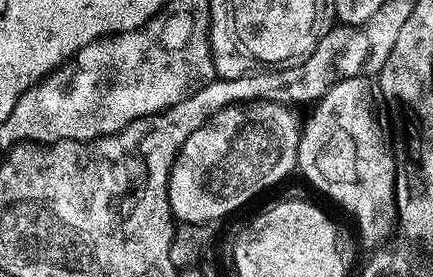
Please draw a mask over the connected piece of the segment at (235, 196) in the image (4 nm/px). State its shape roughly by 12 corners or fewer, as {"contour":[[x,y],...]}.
{"contour":[[229,105],[179,148],[171,216],[219,221],[297,169],[301,117]]}

